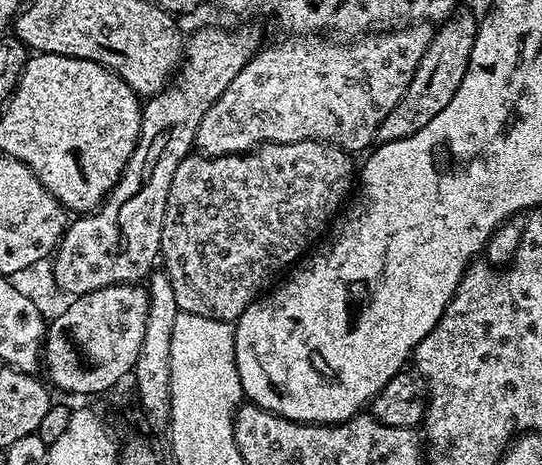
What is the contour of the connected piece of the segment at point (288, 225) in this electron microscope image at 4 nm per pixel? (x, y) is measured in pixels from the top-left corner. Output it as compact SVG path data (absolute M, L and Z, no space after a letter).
M298 141L297 143L269 143L259 146L258 149L253 149L249 153L240 153L233 157L189 155L185 159L181 159L177 171L173 171L173 183L169 183L169 199L165 207L165 223L161 227L161 247L159 248L162 268L173 285L173 292L180 310L193 315L205 315L205 319L232 323L238 321L239 316L245 311L245 307L249 307L251 302L264 292L263 284L270 277L278 278L284 270L294 266L324 236L323 228L330 223L331 216L338 211L339 204L346 199L351 184L354 181L356 184L357 165L351 162L351 157L352 154L348 150L328 145L326 141Z

